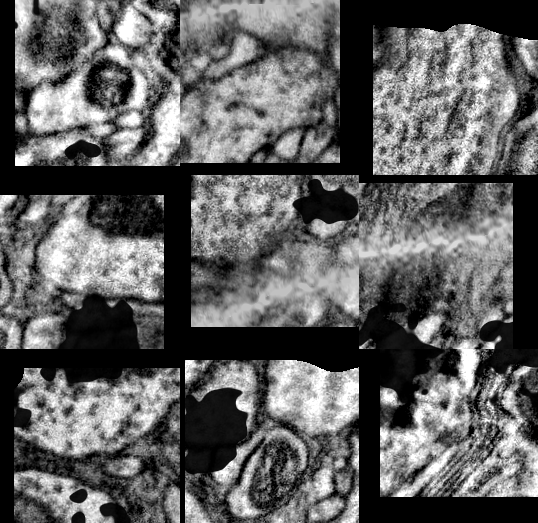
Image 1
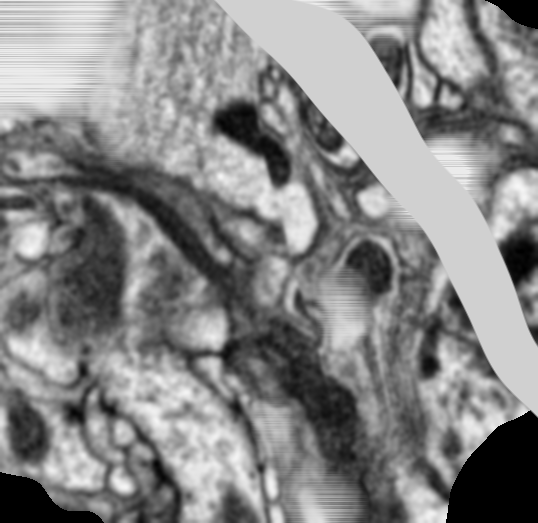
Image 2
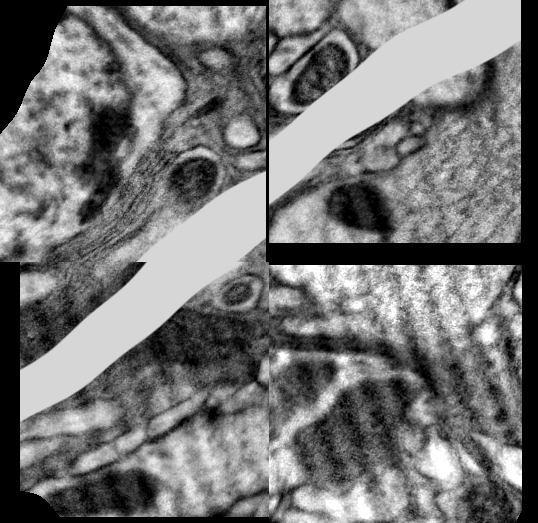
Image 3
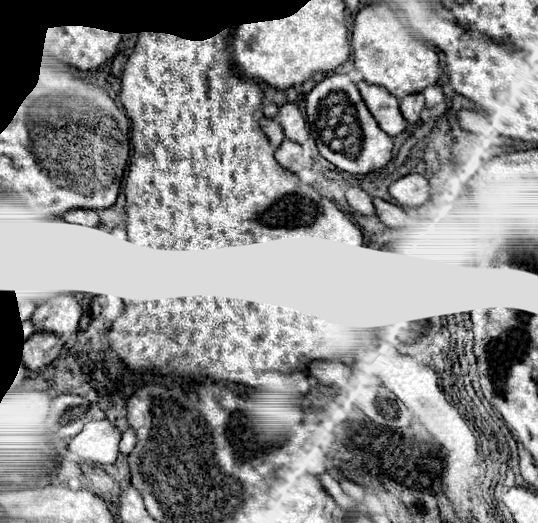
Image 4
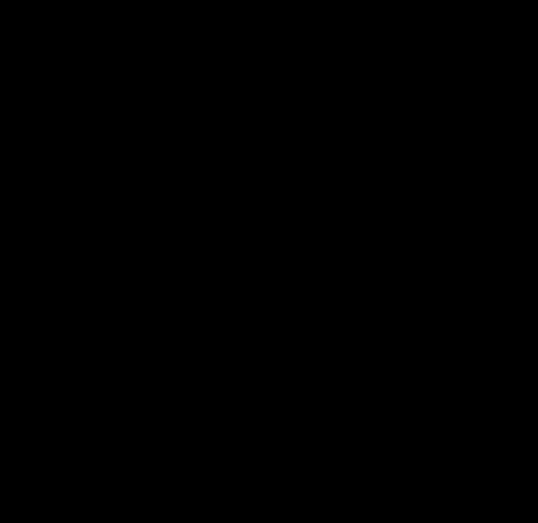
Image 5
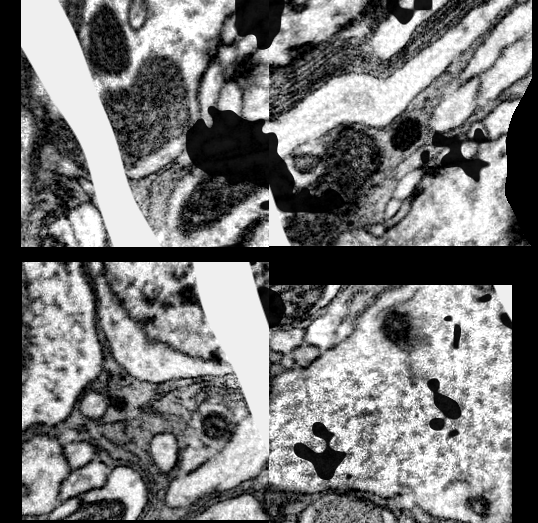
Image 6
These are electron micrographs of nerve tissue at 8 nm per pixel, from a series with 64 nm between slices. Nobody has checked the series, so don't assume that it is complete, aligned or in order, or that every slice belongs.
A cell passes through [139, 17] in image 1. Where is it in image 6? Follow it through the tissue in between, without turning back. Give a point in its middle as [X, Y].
[88, 222]

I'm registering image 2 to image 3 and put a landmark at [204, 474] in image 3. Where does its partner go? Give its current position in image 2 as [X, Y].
[202, 449]

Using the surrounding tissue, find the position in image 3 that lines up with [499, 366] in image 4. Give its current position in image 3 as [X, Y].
[99, 197]

